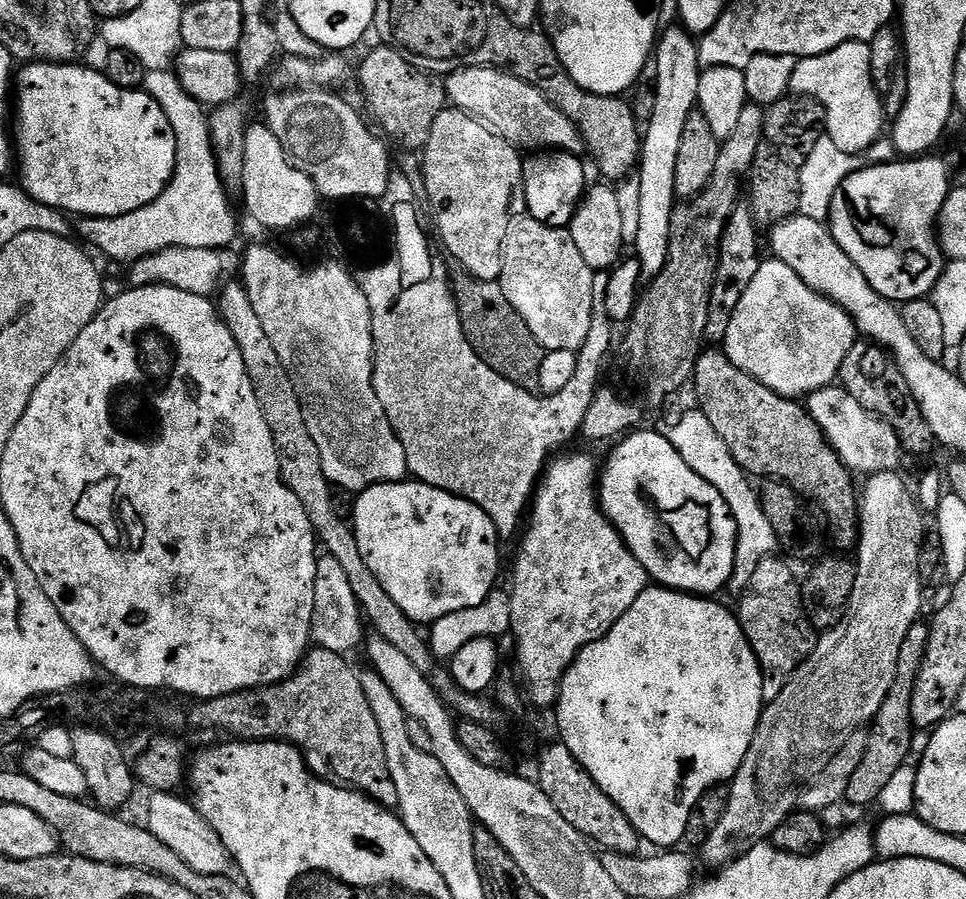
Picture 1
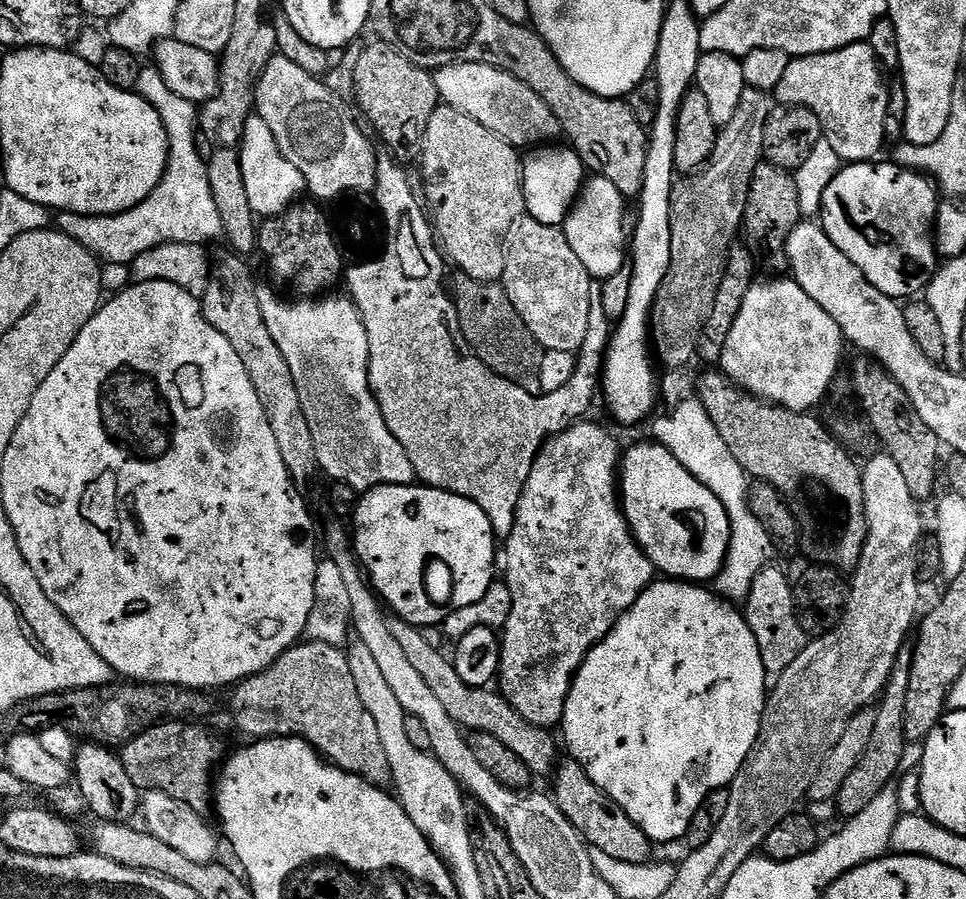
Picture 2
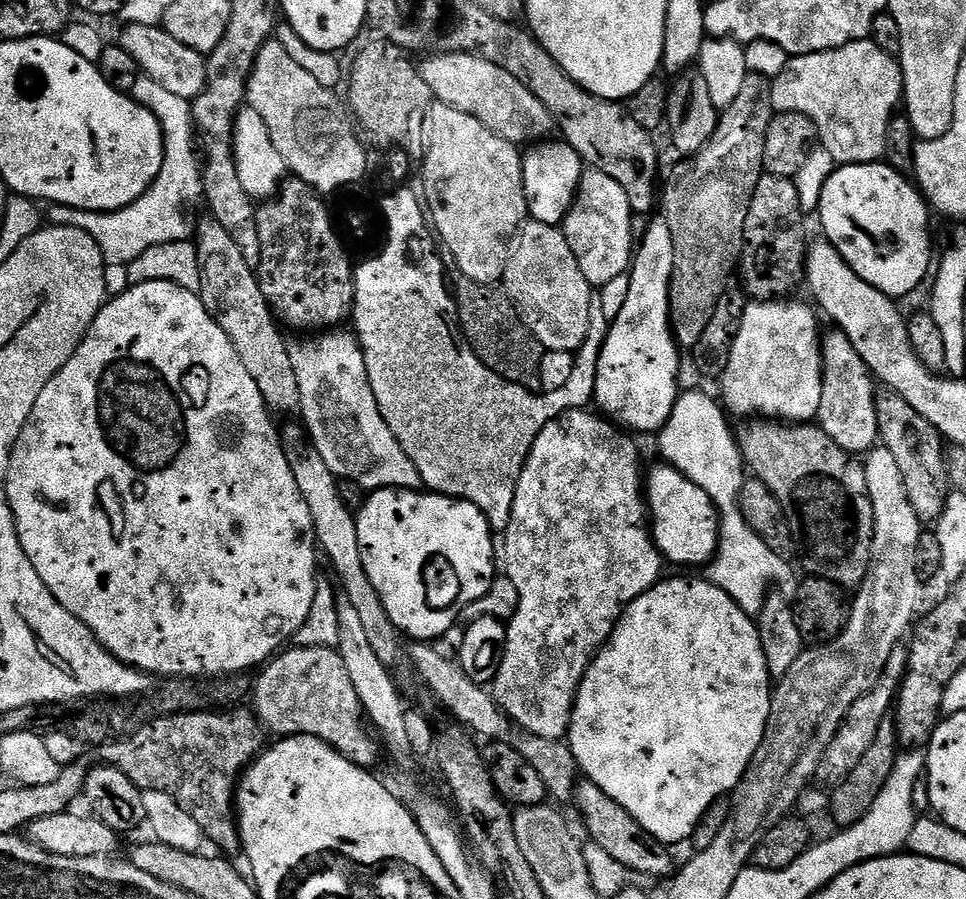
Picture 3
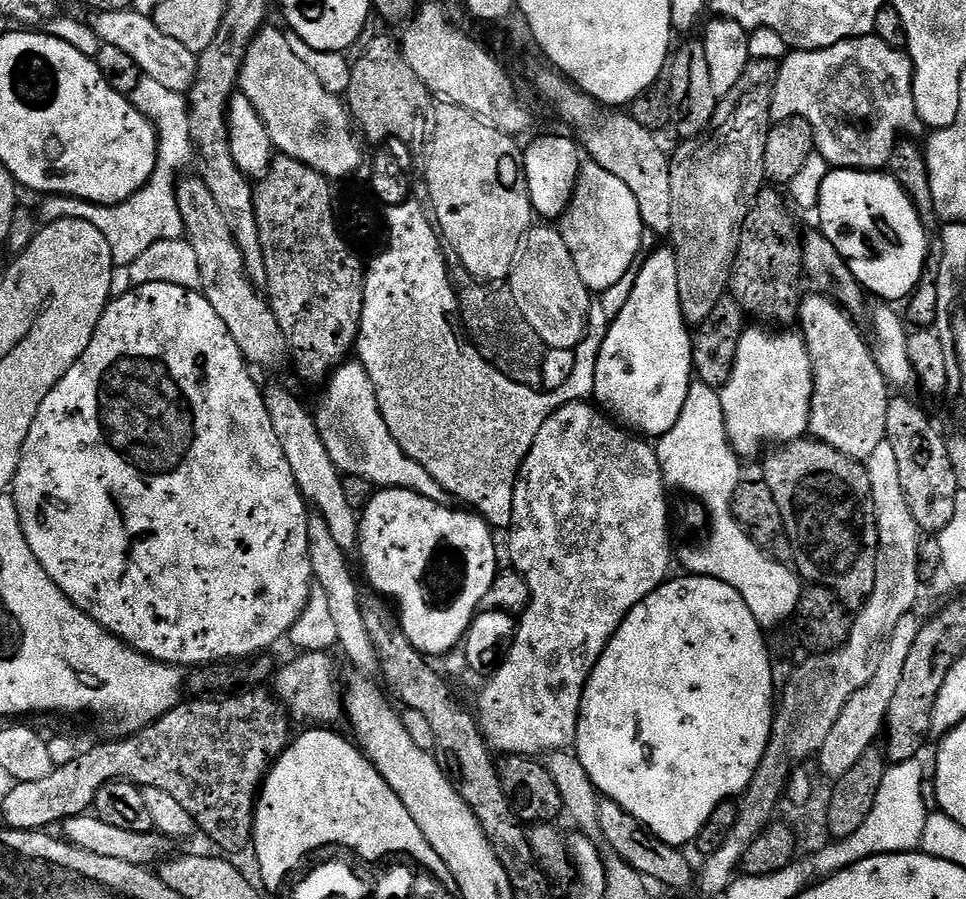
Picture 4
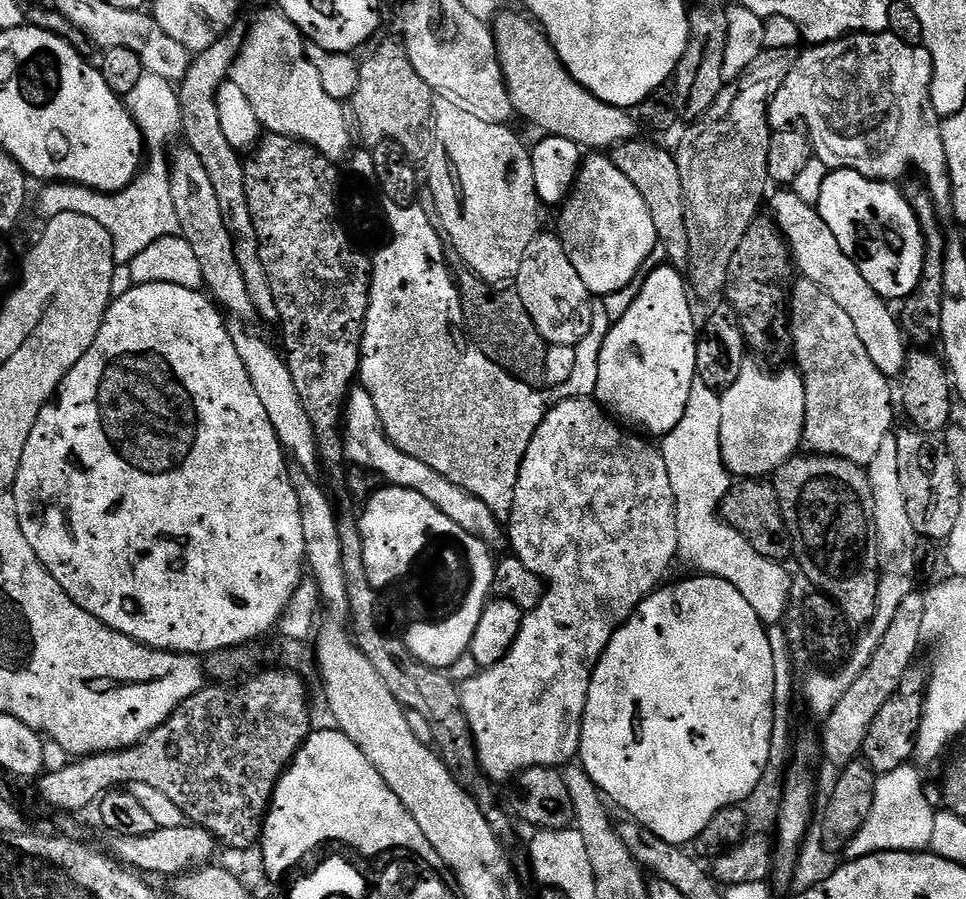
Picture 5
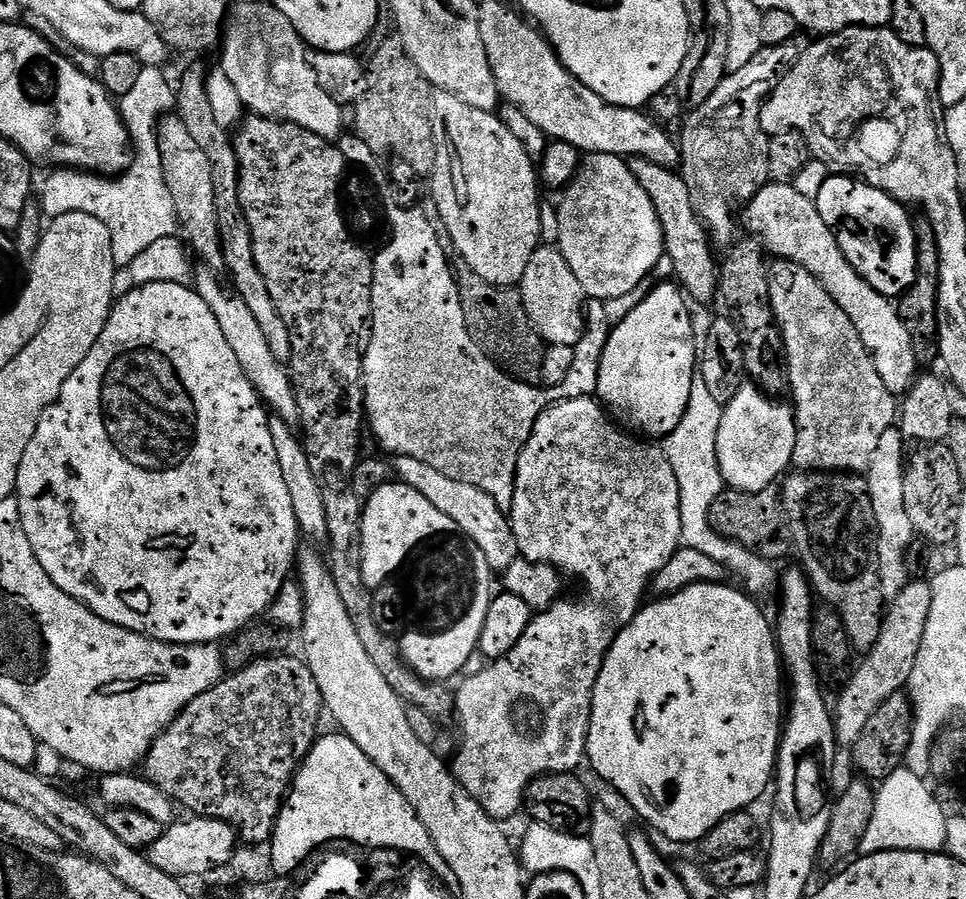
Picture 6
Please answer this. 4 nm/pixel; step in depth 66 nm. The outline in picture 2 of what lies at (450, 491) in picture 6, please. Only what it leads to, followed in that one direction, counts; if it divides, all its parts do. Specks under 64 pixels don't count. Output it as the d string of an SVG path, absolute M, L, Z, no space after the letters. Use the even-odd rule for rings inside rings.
M257 287L258 306L262 306L262 318L266 318L266 330L270 330L270 338L282 350L286 358L286 366L290 366L290 374L294 374L294 386L298 386L298 398L302 402L302 410L306 414L306 422L310 422L310 434L314 438L314 450L316 451L316 463L319 471L328 476L332 476L333 481L344 481L350 487L357 490L371 490L380 488L383 484L414 484L417 483L414 466L410 466L410 458L406 458L406 450L402 450L402 442L390 434L390 426L386 426L386 418L382 414L380 404L376 401L376 396L372 392L372 383L368 381L368 335L364 319L360 309L347 295L336 296L337 294L325 294L319 298L291 298L283 300L275 287Z

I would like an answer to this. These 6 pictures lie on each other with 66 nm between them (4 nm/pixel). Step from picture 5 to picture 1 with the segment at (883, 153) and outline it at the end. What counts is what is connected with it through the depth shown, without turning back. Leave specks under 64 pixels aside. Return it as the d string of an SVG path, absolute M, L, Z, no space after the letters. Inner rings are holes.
M846 42L826 54L797 59L794 78L790 78L790 89L795 95L812 96L824 107L826 135L838 150L851 156L867 153L886 128L884 101L871 76L870 52L868 42Z

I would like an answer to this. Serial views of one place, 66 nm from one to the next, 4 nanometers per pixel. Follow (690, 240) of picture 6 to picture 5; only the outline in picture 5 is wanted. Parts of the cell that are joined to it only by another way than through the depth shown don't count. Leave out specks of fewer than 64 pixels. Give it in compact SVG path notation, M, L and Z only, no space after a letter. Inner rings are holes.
M637 138L617 144L610 152L614 166L638 186L638 194L646 202L646 210L650 210L650 219L654 221L656 238L661 249L668 251L673 265L684 266L688 263L688 226L684 223L684 195L682 194L682 178L678 178L678 162L671 151L659 148L648 140Z

